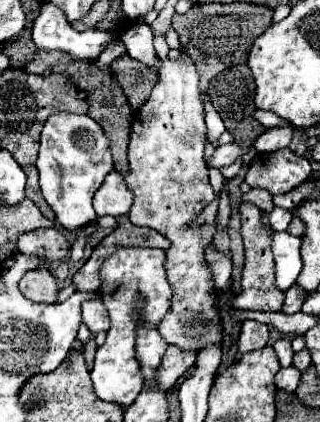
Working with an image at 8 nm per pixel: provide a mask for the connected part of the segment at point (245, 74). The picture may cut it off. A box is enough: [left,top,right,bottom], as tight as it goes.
[207,66,265,146]

